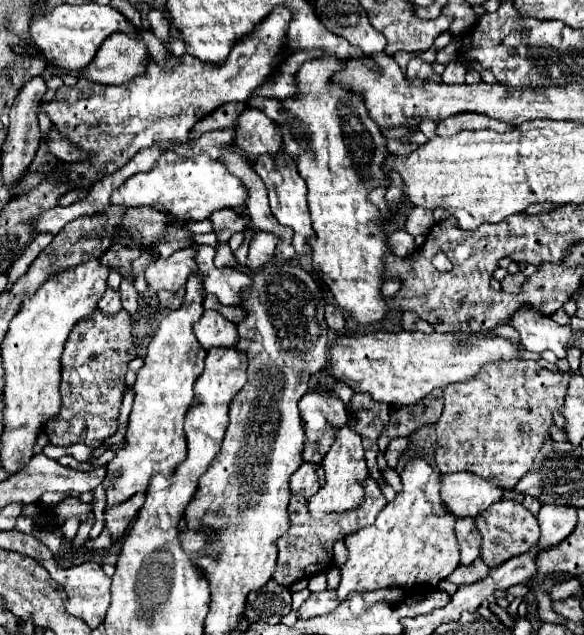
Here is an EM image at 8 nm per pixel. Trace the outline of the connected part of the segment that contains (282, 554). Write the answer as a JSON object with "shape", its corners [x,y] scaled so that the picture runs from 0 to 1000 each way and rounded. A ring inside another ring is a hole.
{"shape":[[[627,748],[627,754],[616,757],[623,767],[623,789],[616,792],[616,798],[606,798],[603,805],[592,808],[562,808],[555,817],[541,817],[531,811],[527,805],[527,786],[521,780],[503,776],[497,786],[497,833],[490,843],[483,843],[473,858],[476,858],[476,887],[473,887],[473,899],[466,906],[466,912],[486,924],[497,924],[503,915],[517,915],[517,912],[531,912],[545,902],[555,902],[568,893],[568,877],[572,877],[572,855],[579,849],[589,849],[592,843],[613,836],[623,827],[637,827],[640,817],[647,814],[647,808],[658,802],[658,795],[664,792],[661,783],[654,780],[647,761]]]}

